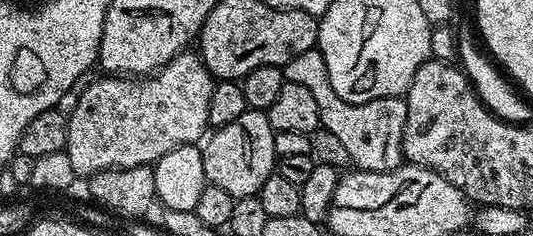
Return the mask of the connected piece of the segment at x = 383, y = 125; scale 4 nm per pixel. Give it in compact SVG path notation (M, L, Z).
M319 50L306 51L293 57L283 69L283 78L288 83L305 85L317 100L317 113L322 130L334 133L343 142L351 163L360 171L392 171L403 166L403 134L407 120L406 98L394 95L368 103L350 103L339 96L329 81L325 69L325 57Z

